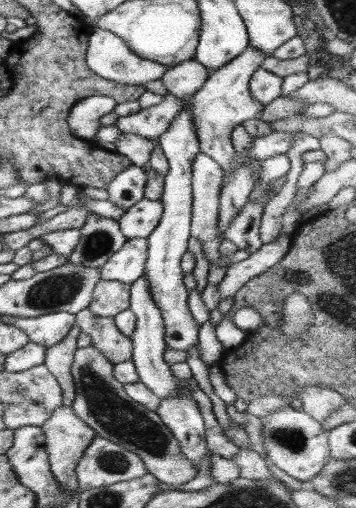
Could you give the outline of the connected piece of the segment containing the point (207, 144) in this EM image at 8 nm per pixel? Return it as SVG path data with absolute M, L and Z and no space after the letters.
M248 44L241 56L235 57L235 60L229 61L229 64L225 64L223 68L215 70L201 89L190 98L189 106L191 106L191 116L193 116L199 149L221 166L224 174L223 184L227 182L227 176L233 170L234 157L236 157L231 144L231 131L246 120L261 118L265 111L265 106L257 102L249 92L249 83L265 59L267 59L267 54L255 50L251 44Z

